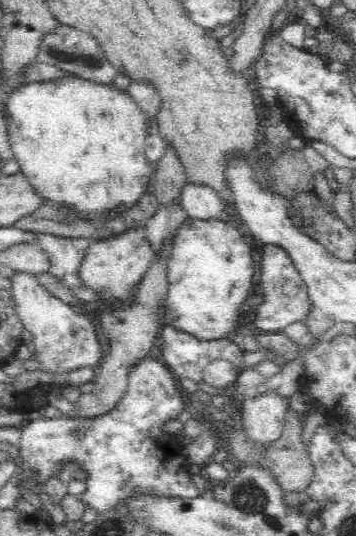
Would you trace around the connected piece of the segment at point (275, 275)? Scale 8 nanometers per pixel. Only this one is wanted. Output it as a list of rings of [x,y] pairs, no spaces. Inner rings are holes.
[[[264,246],[263,257],[261,263],[261,279],[262,290],[264,291],[264,298],[262,304],[256,307],[255,319],[247,323],[247,329],[263,335],[269,333],[277,333],[283,331],[284,327],[291,325],[291,323],[301,322],[305,318],[307,302],[307,288],[305,282],[301,279],[299,272],[295,270],[289,258],[281,249],[275,246]],[[289,285],[289,293],[285,291],[285,287]]]

